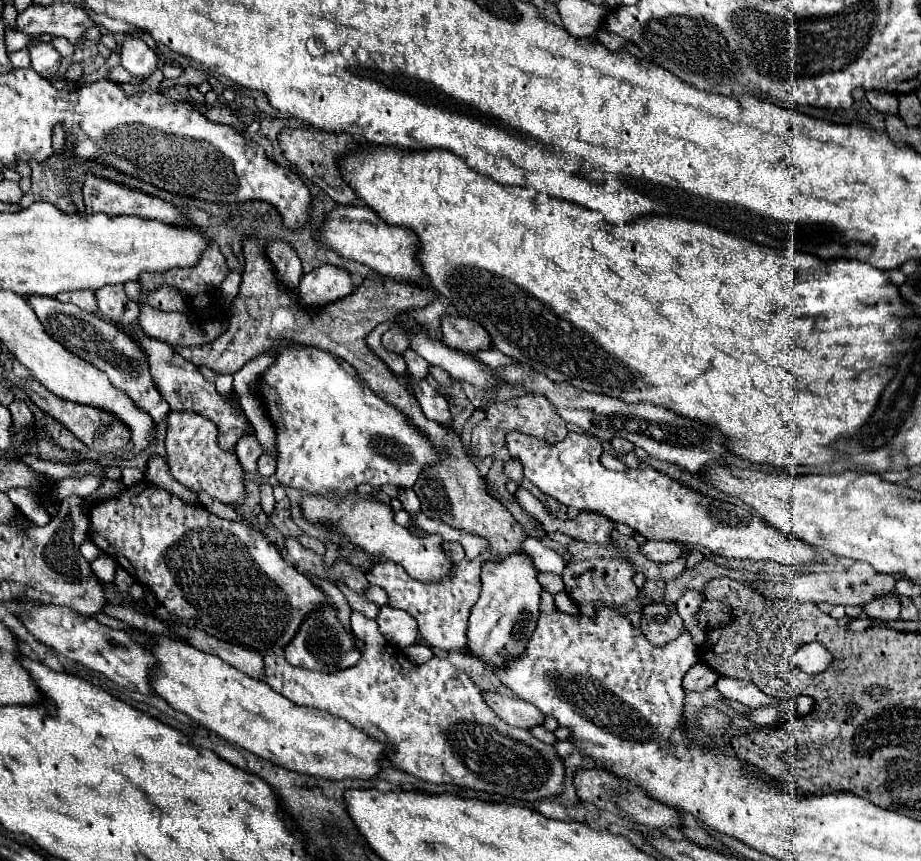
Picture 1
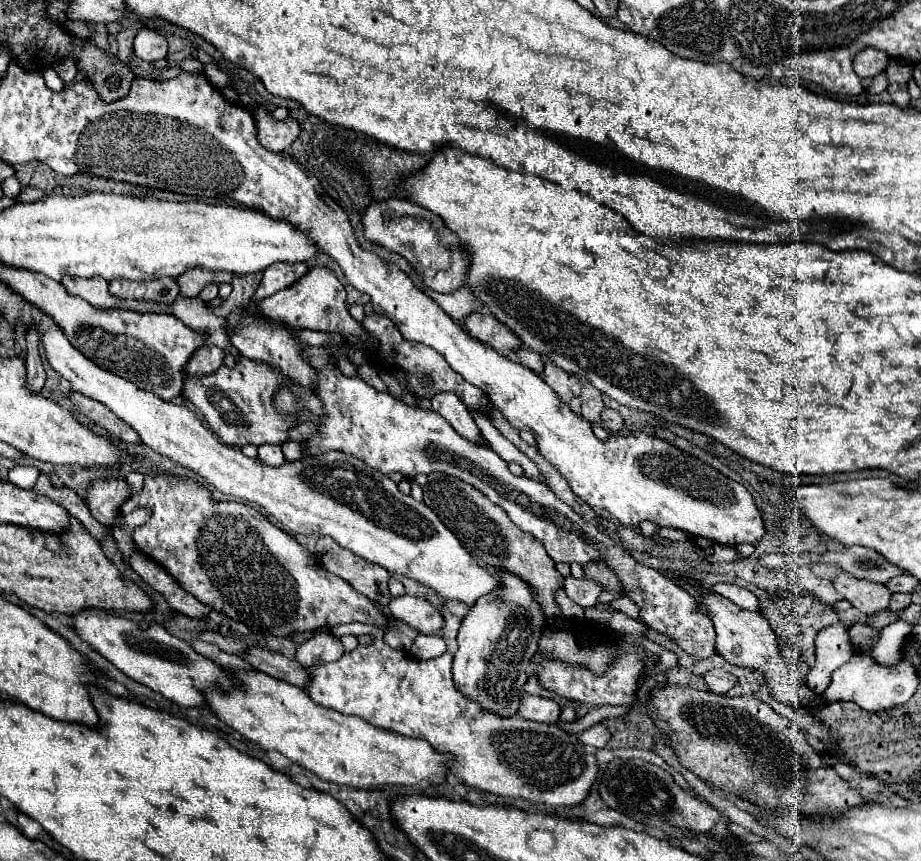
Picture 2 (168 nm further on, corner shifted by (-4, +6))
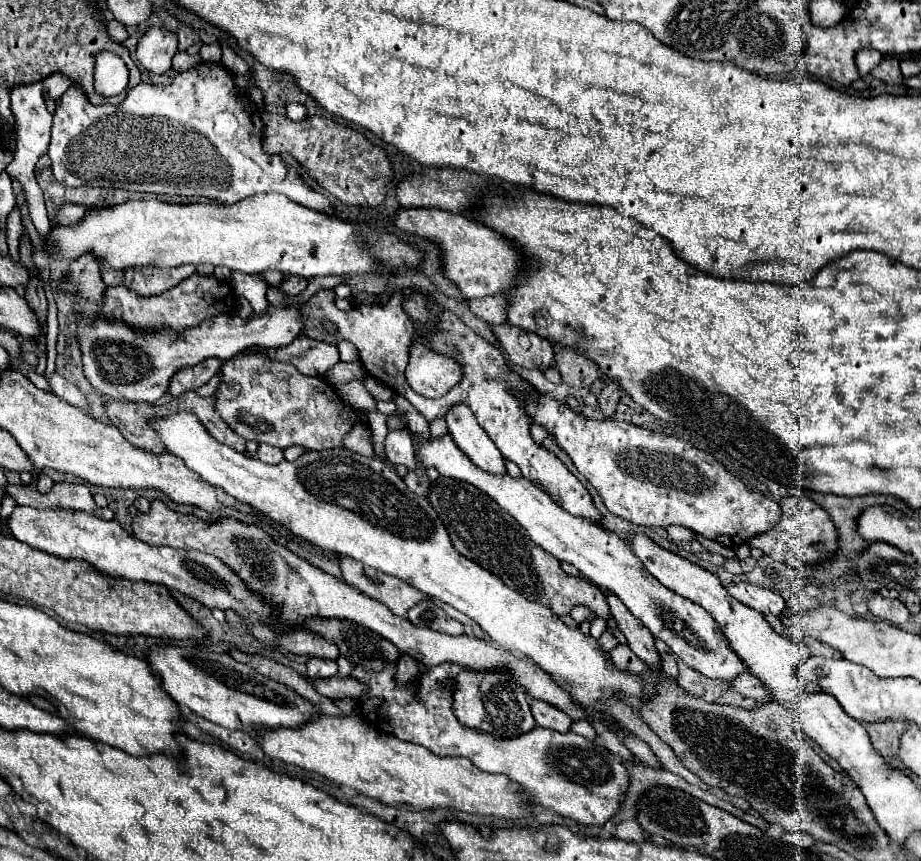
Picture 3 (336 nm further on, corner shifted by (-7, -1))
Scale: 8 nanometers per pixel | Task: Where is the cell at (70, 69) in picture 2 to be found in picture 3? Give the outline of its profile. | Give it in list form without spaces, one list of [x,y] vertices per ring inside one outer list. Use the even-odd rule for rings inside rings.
[[[51,74],[45,82],[43,82],[43,92],[55,100],[59,100],[59,96],[71,86],[73,82],[69,78],[65,78],[63,74]]]

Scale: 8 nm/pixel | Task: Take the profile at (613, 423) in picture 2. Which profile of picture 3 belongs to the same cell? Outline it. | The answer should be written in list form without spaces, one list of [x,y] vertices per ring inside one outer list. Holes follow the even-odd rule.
[[[605,380],[603,392],[601,392],[601,396],[597,398],[597,402],[599,402],[599,410],[603,412],[603,416],[605,416],[605,418],[613,418],[613,414],[615,414],[615,410],[617,410],[617,404],[619,404],[621,394],[623,394],[623,390],[621,390],[615,382]]]

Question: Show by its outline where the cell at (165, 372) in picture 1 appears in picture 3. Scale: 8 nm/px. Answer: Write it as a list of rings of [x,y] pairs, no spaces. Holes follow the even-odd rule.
[[[255,352],[237,354],[223,364],[219,372],[219,386],[213,394],[213,400],[215,400],[215,412],[235,434],[239,434],[245,440],[255,440],[257,444],[271,444],[281,450],[289,446],[303,446],[305,450],[339,448],[343,436],[353,426],[353,420],[345,422],[339,418],[339,412],[345,408],[345,404],[325,380],[315,376],[303,376],[295,366],[269,360],[267,356]]]

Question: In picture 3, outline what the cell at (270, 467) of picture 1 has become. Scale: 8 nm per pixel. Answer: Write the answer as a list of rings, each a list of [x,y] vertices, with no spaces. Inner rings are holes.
[[[259,444],[257,458],[263,460],[265,464],[279,464],[279,462],[283,460],[283,450],[273,448],[273,446],[269,446],[269,444]]]

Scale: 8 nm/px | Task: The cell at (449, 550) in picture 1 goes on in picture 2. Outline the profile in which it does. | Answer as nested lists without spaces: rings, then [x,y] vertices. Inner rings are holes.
[[[510,573],[502,575],[502,587],[482,597],[482,601],[468,611],[458,631],[458,651],[452,663],[452,677],[458,691],[482,705],[486,711],[500,717],[514,717],[528,679],[526,667],[538,651],[538,639],[546,623],[540,605],[532,601],[532,589]]]

